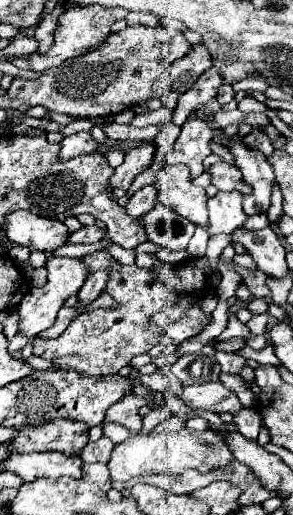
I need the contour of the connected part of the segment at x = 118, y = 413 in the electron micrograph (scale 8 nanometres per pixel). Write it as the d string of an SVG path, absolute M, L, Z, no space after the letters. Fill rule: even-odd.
M131 394L131 396L123 398L121 402L117 402L115 406L111 406L105 420L119 422L131 434L137 434L141 430L141 414L139 414L139 408L145 406L145 404L153 404L153 394L149 394L149 396L137 396L137 394L133 396Z

